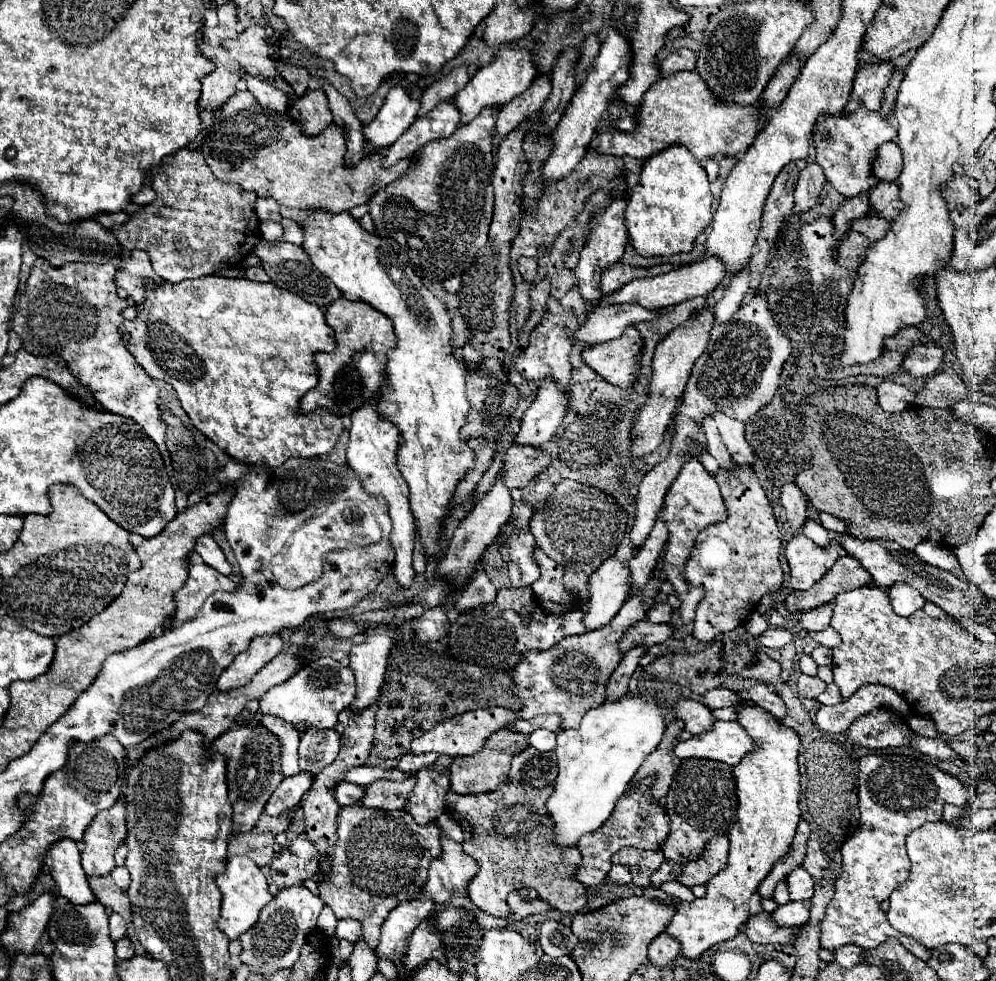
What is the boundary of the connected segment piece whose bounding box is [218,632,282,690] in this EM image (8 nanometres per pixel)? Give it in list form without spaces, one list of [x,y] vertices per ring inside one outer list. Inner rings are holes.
[[[280,632],[254,636],[250,640],[250,646],[234,658],[234,662],[228,670],[222,672],[222,676],[218,678],[218,688],[220,690],[230,690],[230,688],[238,688],[238,686],[250,682],[254,678],[254,674],[266,662],[270,662],[280,650],[282,650]]]

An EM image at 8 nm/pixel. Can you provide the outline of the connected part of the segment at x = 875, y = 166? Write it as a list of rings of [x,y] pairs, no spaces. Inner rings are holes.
[[[886,142],[878,146],[878,154],[872,160],[872,174],[878,180],[894,180],[900,174],[900,162],[902,154],[900,148],[896,148],[896,142]],[[896,158],[898,158],[898,168],[896,168]]]

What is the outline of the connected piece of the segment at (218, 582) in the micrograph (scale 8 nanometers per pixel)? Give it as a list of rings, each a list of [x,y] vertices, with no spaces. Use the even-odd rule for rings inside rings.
[[[200,562],[200,564],[192,564],[188,568],[188,578],[186,578],[186,584],[174,594],[176,598],[176,612],[174,616],[170,616],[162,630],[172,630],[172,628],[178,628],[182,624],[186,624],[188,620],[192,620],[198,610],[202,608],[204,600],[214,594],[216,590],[226,590],[226,592],[232,592],[236,588],[236,584],[220,574],[218,570],[214,570],[212,566]]]

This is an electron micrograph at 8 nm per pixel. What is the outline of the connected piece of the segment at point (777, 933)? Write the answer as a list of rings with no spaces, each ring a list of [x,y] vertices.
[[[760,912],[748,918],[744,926],[744,934],[748,936],[750,942],[756,944],[770,944],[770,942],[780,942],[780,944],[792,944],[792,936],[798,932],[798,928],[780,928],[772,924],[770,914]]]

